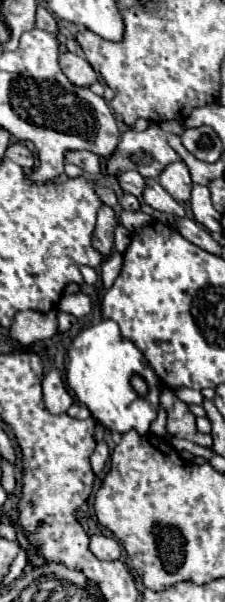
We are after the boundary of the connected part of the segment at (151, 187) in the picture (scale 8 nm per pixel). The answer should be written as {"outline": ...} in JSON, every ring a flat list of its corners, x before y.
{"outline":[[146,179,146,187,144,187,144,193,142,193,142,199,144,199,144,203,148,203,156,211,172,213,176,217,184,217,186,215,184,207,178,201,174,201,170,197,170,193,156,179]]}

